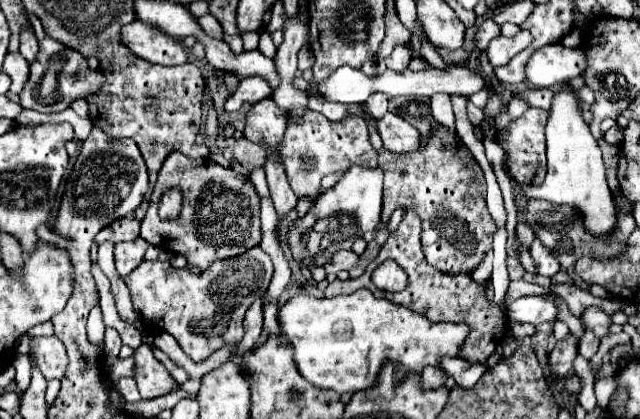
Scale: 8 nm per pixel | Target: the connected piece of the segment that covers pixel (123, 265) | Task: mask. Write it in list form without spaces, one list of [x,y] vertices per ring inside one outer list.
[[[134,239],[130,243],[116,243],[114,245],[116,271],[120,275],[128,275],[132,269],[136,269],[142,263],[146,249],[148,249],[148,243],[144,239]]]

